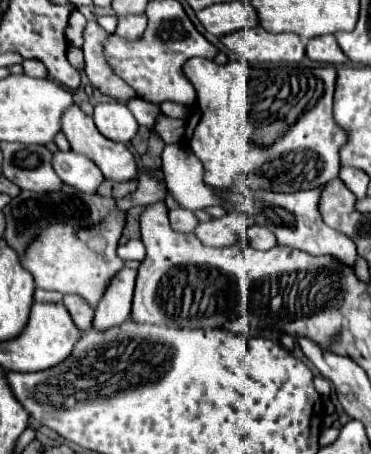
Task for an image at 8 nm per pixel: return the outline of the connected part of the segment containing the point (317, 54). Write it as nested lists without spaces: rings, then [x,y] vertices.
[[[321,35],[313,37],[305,45],[305,55],[317,63],[331,63],[331,65],[345,65],[347,57],[335,41],[335,35]]]

